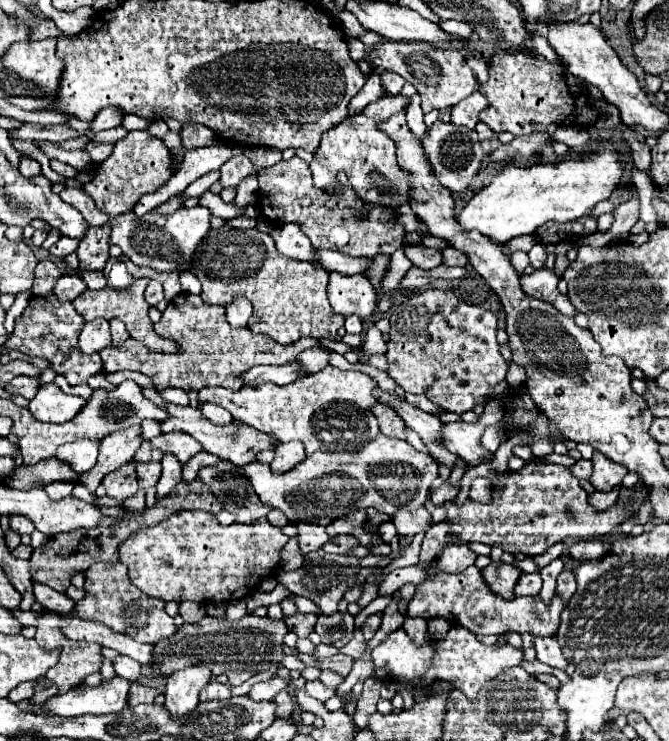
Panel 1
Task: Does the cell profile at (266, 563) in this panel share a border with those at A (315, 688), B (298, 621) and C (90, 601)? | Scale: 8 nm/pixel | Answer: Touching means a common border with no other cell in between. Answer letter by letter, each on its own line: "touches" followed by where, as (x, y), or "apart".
A: apart
B: apart
C: touches (137, 586)

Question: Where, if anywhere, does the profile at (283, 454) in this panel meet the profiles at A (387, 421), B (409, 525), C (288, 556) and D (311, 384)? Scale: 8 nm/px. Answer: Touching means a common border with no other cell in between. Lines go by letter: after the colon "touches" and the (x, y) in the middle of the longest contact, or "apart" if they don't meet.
A: apart
B: apart
C: apart
D: touches (297, 440)

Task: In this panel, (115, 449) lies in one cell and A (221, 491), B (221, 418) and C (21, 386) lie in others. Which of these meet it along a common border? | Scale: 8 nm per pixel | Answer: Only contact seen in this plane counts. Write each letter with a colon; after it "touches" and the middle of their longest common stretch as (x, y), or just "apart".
A: apart
B: apart
C: apart

